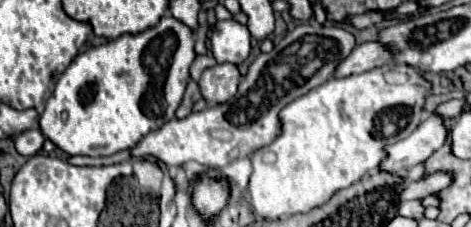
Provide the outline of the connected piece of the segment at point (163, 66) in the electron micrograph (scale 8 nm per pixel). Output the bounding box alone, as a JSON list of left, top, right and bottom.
[38,16,194,156]

